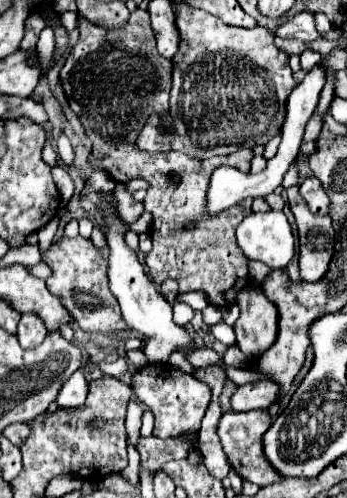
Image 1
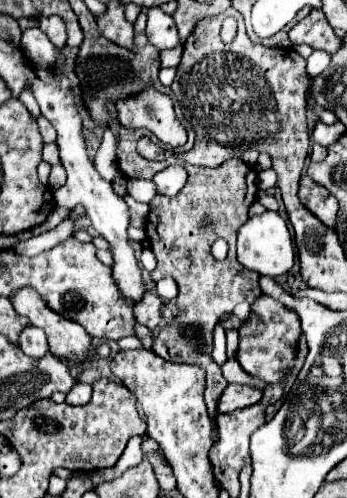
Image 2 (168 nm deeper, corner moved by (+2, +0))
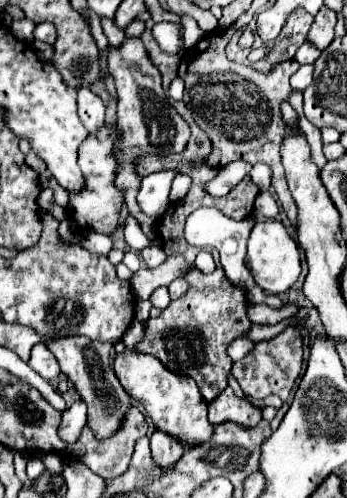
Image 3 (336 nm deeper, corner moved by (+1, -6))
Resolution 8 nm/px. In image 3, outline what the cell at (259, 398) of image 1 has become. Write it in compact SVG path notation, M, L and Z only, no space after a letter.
M226 387L216 401L208 405L208 421L212 425L232 421L244 427L254 427L262 419L262 409L252 405L250 401L238 397L230 387Z

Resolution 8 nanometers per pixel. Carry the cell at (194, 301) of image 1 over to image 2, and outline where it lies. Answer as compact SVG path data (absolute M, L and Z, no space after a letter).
M147 293L143 295L143 303L141 305L135 305L135 317L139 323L147 325L151 331L155 331L163 317L161 317L161 309L163 309L163 299L155 293Z

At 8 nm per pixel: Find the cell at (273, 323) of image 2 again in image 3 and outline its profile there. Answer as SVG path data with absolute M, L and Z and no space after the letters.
M290 325L286 327L280 335L268 341L260 341L254 345L254 349L242 359L232 363L232 375L240 383L242 391L250 397L264 399L268 395L278 395L282 401L288 399L296 377L300 375L302 369L302 335L300 329Z

